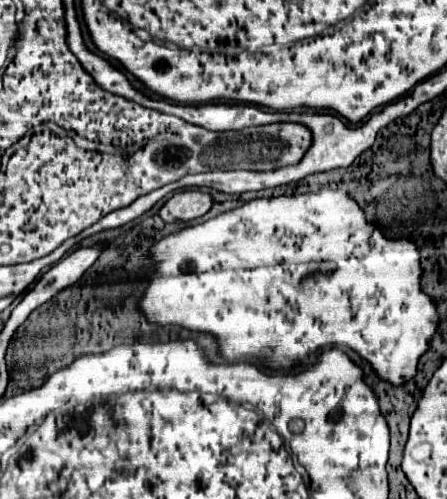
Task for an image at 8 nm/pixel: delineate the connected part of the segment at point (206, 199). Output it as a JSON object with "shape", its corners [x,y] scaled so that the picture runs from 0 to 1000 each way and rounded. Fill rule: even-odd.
{"shape":[[[400,383],[356,423],[369,447],[418,447],[454,435],[477,415],[477,391],[459,383]]]}

